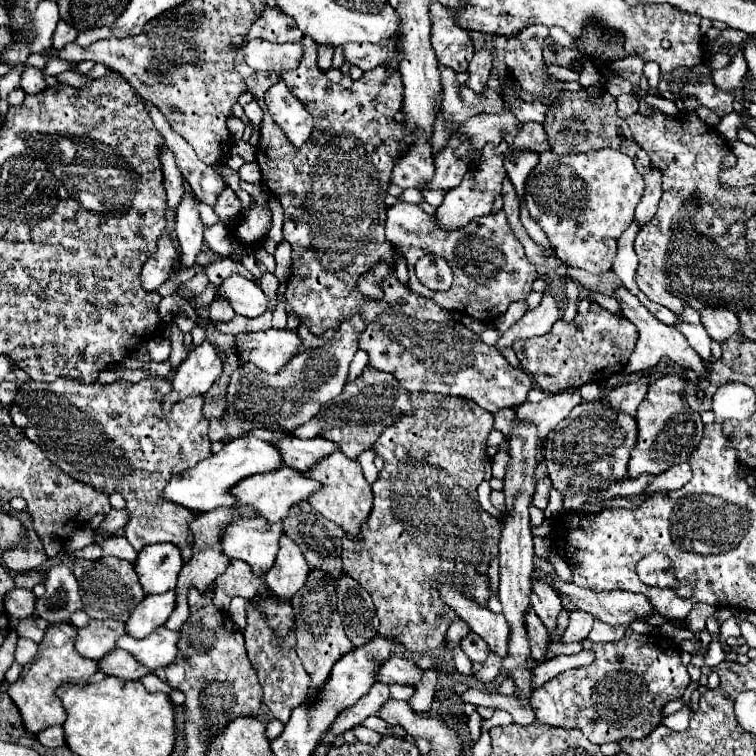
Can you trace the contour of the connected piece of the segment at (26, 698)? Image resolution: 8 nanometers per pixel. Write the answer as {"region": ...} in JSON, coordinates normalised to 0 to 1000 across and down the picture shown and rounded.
{"region":[[[91,823],[67,825],[60,836],[60,844],[52,852],[49,868],[38,878],[30,881],[25,899],[12,905],[12,910],[9,910],[9,918],[15,921],[15,926],[20,929],[20,934],[28,942],[30,963],[44,974],[49,974],[54,966],[60,966],[65,960],[81,960],[86,955],[86,939],[81,937],[81,929],[75,926],[73,913],[89,902],[115,905],[115,899],[128,889],[128,876],[102,865],[102,860],[97,857],[97,847],[99,847],[97,825],[91,825]]]}

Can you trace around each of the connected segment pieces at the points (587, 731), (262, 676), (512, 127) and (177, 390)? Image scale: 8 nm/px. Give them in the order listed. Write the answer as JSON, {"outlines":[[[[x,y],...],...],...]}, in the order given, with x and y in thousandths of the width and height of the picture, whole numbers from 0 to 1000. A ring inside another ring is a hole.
{"outlines":[[[[829,831],[819,849],[784,852],[769,847],[769,854],[787,865],[787,876],[742,889],[705,913],[702,937],[718,958],[753,966],[763,963],[784,984],[858,974],[877,952],[877,934],[901,923],[914,902],[893,854],[874,841],[843,839]],[[813,955],[824,955],[827,960],[816,960]]],[[[332,794],[327,804],[327,828],[321,833],[327,868],[343,894],[343,905],[348,910],[348,929],[369,955],[380,955],[385,939],[406,923],[411,897],[390,865],[390,839],[385,836],[377,847],[366,847],[361,841],[361,833],[351,825],[351,815],[345,815],[337,802],[337,794]]],[[[665,135],[663,151],[631,151],[620,156],[610,169],[620,185],[626,185],[626,196],[639,196],[642,190],[652,190],[657,201],[673,201],[668,188],[668,177],[681,180],[689,161],[676,148],[673,138]]],[[[274,450],[266,458],[255,460],[226,503],[229,519],[224,519],[213,532],[218,550],[226,545],[229,534],[245,529],[247,524],[269,524],[292,497],[292,489],[295,481],[290,466]]]]}

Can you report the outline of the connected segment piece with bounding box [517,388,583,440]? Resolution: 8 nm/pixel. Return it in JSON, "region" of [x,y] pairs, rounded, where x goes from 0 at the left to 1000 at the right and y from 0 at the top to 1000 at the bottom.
{"region":[[[750,513],[739,521],[721,524],[713,534],[692,532],[684,540],[684,553],[708,558],[710,569],[713,569],[713,577],[718,582],[769,532],[771,532],[771,526],[769,526],[766,513]]]}

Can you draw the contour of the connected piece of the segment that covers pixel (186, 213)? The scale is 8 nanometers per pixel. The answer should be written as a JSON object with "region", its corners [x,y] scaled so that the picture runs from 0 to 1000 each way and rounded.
{"region":[[[242,257],[242,265],[234,275],[234,315],[239,320],[239,352],[255,354],[261,347],[261,336],[269,328],[269,294],[263,288],[258,265],[253,257]]]}

